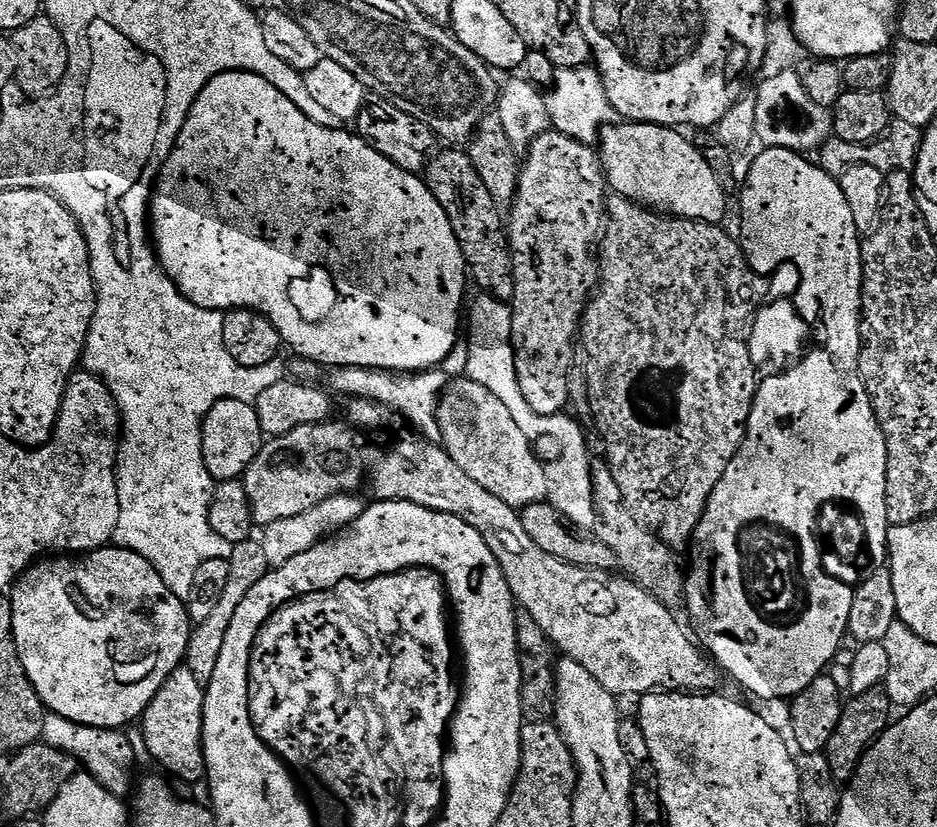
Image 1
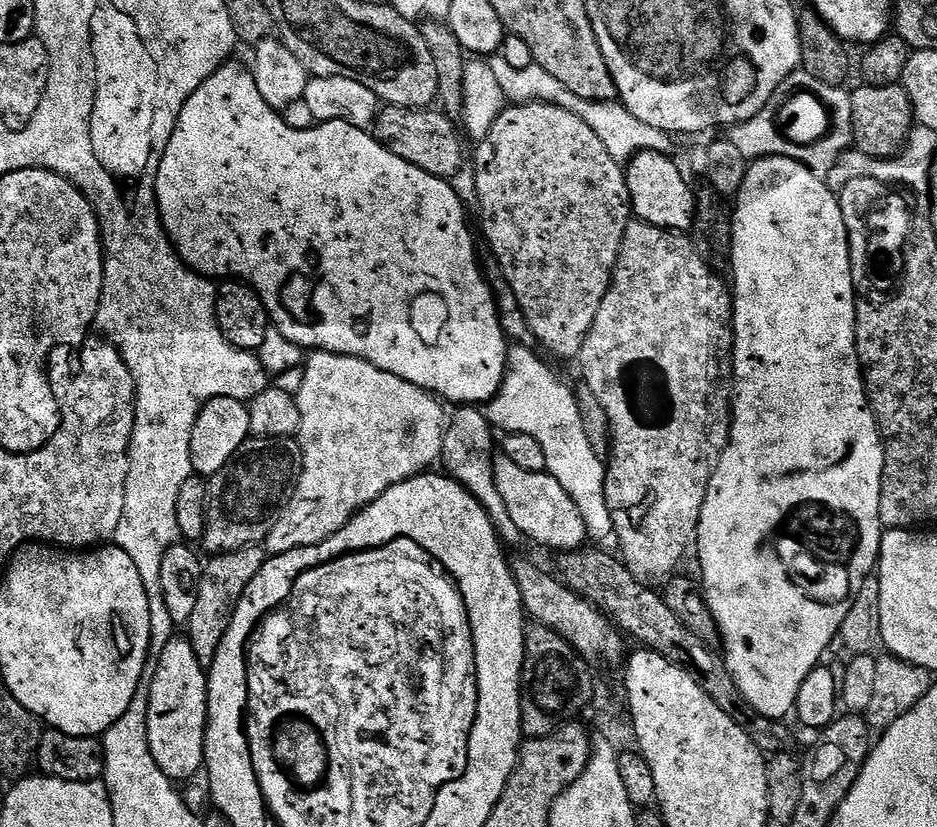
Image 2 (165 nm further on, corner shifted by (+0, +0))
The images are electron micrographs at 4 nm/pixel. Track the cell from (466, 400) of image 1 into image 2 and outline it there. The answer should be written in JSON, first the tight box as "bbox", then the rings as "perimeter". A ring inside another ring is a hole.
{"bbox":[494,454,588,553],"perimeter":[[[503,454],[495,457],[494,476],[496,476],[496,492],[512,519],[512,524],[524,536],[529,536],[536,544],[544,548],[557,548],[557,553],[574,552],[585,547],[588,531],[582,522],[582,514],[578,506],[574,506],[574,498],[562,490],[562,486],[547,472],[531,472],[522,470],[522,466],[512,462]]]}

